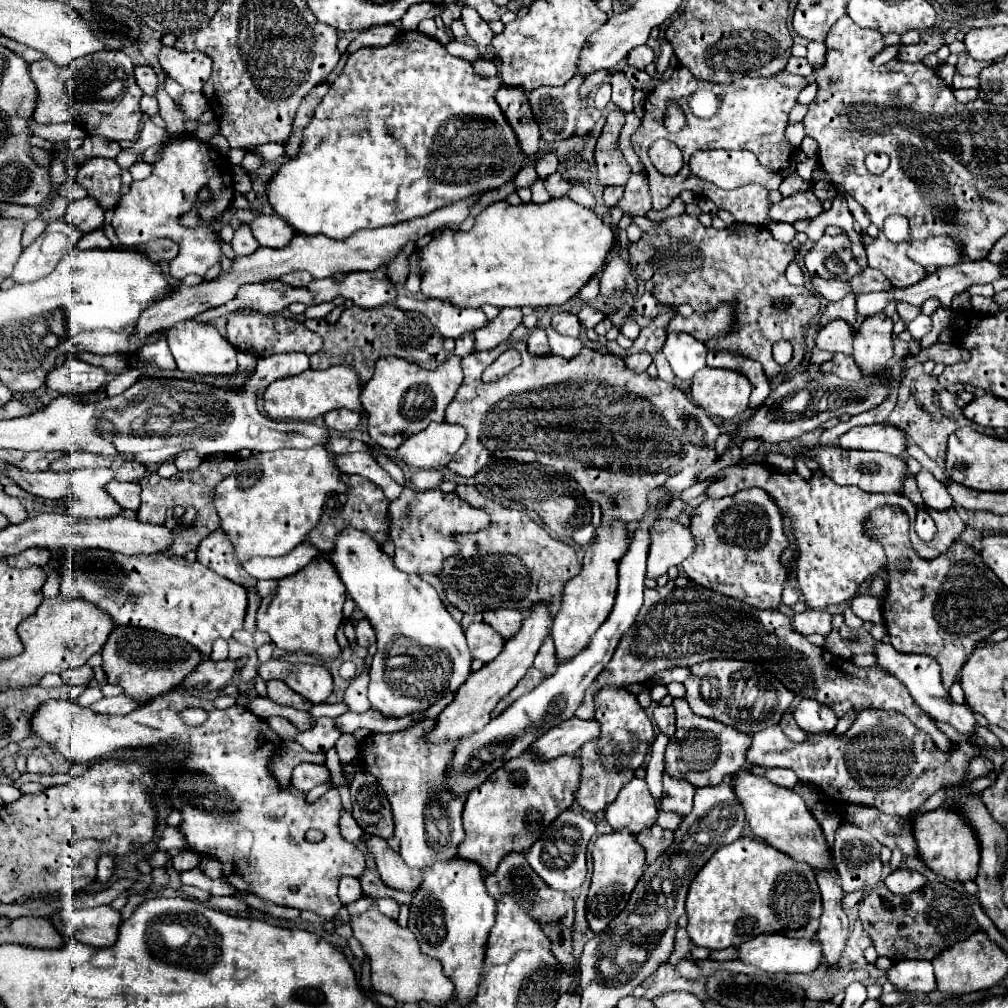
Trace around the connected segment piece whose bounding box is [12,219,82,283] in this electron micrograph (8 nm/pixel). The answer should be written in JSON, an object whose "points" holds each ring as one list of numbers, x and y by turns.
{"points":[[64,219,48,223,44,235,40,235,20,255,12,279,16,283,22,283,22,281,36,281,46,277,48,273,54,271,60,259,78,243,80,237,82,233,76,231,74,227,68,227]]}

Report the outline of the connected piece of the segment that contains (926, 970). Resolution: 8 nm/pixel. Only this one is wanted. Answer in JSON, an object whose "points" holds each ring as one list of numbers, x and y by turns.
{"points":[[920,959,896,961,888,969,886,979,898,991,926,991,926,993,930,993,936,983,936,979,932,975,932,963,920,961]]}

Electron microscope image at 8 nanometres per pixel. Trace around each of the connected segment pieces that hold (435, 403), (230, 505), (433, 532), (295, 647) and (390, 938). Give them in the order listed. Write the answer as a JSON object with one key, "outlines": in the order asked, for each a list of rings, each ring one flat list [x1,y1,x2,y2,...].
{"outlines":[[[396,355,380,357,376,361,374,377,364,385,360,395,364,411,370,415,368,433,376,445,394,451,408,435,424,431,432,421,442,423,444,411,456,395,462,383,460,357,452,355,448,361,440,363,436,369,422,369,416,363,400,359]],[[322,445,252,453,238,461,236,469,216,485,214,495,214,505,222,519,220,529,224,529,234,543,238,561,246,561,254,555,286,555,300,545,318,525,326,497,348,491,340,473,332,453]],[[404,487,398,499,390,503,390,539,396,545,396,553,392,557,394,567,404,573,416,575,440,575,444,561,452,555,460,553,454,537,458,533,480,531,490,525,490,515,484,509,472,507,468,501,460,499,454,491,444,493,440,489,416,491]],[[312,561,298,573,278,581,276,593,258,611,258,631,268,633,272,643,282,651,338,659,342,649,336,641,336,631,344,621,344,601,346,589,334,567,328,561]],[[376,909,350,915,350,927,354,931,354,937,362,945,366,957,370,959,372,987,376,991,392,995,396,1001,402,1001,402,1003,416,1003,420,999,426,999,438,1007,442,1007,442,1003,452,999,452,993,454,993,452,981,444,975,436,959,420,953,416,937,412,935,410,929,400,927,394,919,382,915]]]}

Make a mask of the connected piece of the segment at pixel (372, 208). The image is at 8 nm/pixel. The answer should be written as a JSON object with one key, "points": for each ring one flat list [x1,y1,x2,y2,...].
{"points":[[402,31,400,37,386,47,362,47,360,51,348,57,342,73,336,77,336,81,330,85,328,93,324,95,324,99,316,107,312,121,304,129,300,153,288,159,286,163,282,163,280,169,266,183,268,203,272,205,278,217,286,219,286,223,290,223,302,235,328,235,332,239,346,239,360,229,376,229,388,223,402,223,404,219,424,217,436,211,436,207,442,207,444,203,454,203,456,199,464,199,474,193,496,189,508,183,512,179,512,173,520,171,526,165,524,155,520,155,520,149,516,147,516,135,510,131,508,121,504,119,494,99,500,87,502,87,502,79,498,75,482,77,474,73,474,67,470,61,452,57,440,41,420,31]]}

